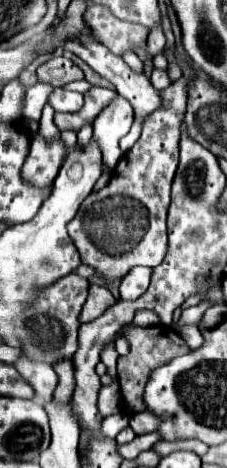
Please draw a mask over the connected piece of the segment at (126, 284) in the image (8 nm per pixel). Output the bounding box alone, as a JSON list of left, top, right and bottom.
[119,267,151,301]

